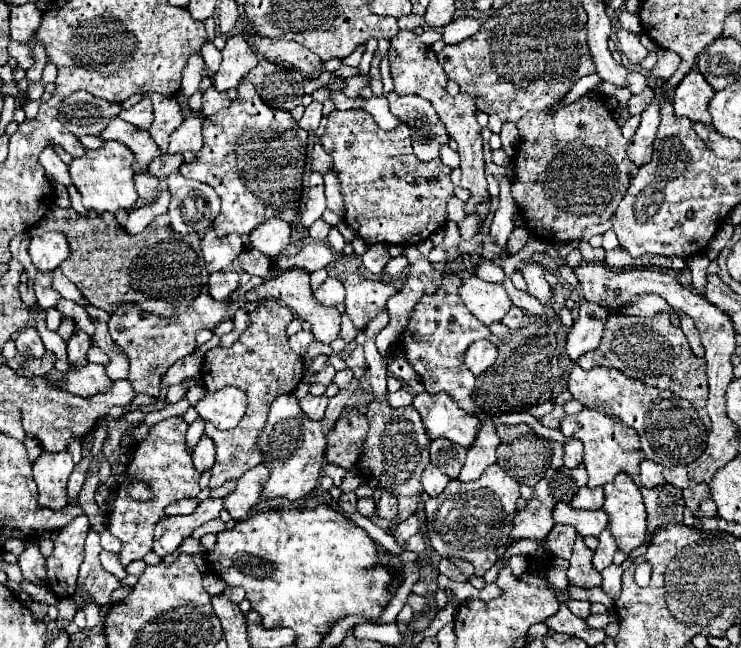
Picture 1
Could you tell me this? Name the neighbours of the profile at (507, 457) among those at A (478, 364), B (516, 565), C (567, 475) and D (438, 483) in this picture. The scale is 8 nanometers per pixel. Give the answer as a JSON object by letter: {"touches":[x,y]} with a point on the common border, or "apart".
{"A":"apart","B":"apart","C":{"touches":[541,478]},"D":"apart"}

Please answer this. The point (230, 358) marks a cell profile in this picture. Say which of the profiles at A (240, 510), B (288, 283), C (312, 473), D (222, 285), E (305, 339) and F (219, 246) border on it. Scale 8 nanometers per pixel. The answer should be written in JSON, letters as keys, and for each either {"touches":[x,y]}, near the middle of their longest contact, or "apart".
{"A":{"touches":[249,469]},"B":{"touches":[288,307]},"C":{"touches":[266,422]},"D":"apart","E":{"touches":[292,350]},"F":"apart"}

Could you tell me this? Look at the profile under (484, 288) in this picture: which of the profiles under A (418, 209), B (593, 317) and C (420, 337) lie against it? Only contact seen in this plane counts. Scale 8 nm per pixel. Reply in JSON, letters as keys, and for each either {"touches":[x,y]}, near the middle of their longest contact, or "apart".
{"A":"apart","B":"apart","C":{"touches":[468,308]}}

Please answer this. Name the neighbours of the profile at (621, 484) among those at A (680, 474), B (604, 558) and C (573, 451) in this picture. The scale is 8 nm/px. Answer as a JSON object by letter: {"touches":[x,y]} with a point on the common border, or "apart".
{"A":"apart","B":{"touches":[612,537]},"C":"apart"}

